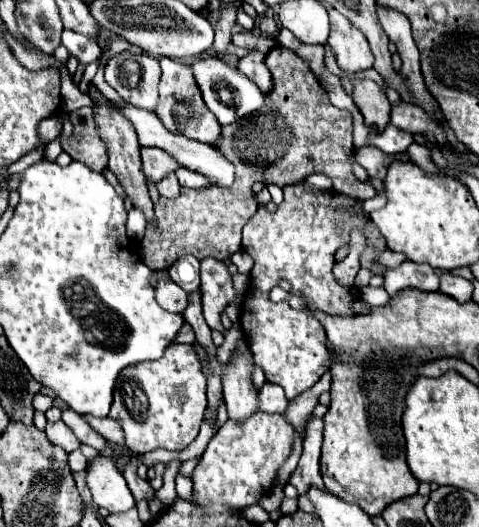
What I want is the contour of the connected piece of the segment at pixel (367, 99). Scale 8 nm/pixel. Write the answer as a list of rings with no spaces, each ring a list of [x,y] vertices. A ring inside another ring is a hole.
[[[351,73],[347,77],[353,83],[353,101],[361,109],[365,123],[377,125],[377,129],[381,133],[383,127],[389,123],[389,111],[391,111],[391,105],[387,101],[385,93],[379,89],[379,85],[375,81],[359,79],[357,73]]]

